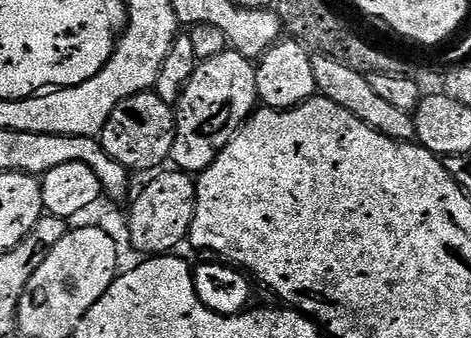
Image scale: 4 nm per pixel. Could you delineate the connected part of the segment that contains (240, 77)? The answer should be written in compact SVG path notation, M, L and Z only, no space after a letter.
M230 49L222 51L217 57L204 59L195 68L189 85L183 87L183 93L177 104L175 120L175 141L170 162L180 171L198 173L209 169L219 154L235 139L235 134L243 128L243 124L251 118L259 103L257 93L256 64L252 60L241 57L241 53Z

